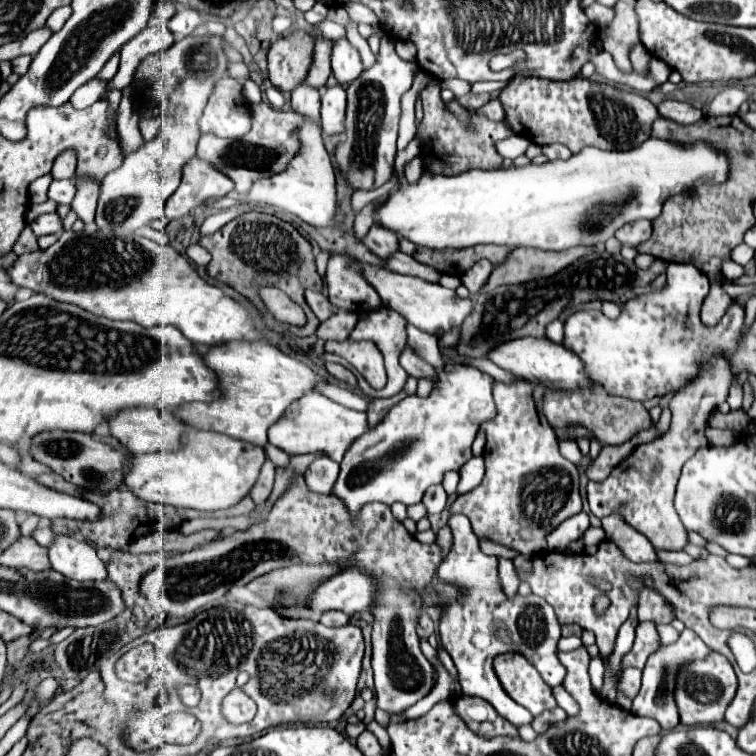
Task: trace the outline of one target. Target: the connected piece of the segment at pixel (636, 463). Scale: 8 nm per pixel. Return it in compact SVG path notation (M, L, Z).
M723 352L713 354L701 362L699 376L693 382L687 382L679 388L671 400L671 428L651 444L637 446L627 460L623 460L607 480L589 482L587 484L587 502L591 512L597 518L605 518L611 512L619 510L627 524L631 524L637 532L645 534L655 548L665 550L683 550L687 544L687 532L681 524L675 508L673 508L673 494L681 474L683 464L695 454L695 450L707 444L705 428L709 412L719 406L729 392L731 384L731 370L729 360Z

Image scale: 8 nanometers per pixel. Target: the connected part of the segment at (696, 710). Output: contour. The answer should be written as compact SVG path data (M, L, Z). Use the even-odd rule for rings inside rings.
M711 654L707 660L691 662L683 668L683 674L679 674L677 682L677 708L681 716L681 724L685 726L709 726L715 722L723 722L725 710L735 698L737 692L737 676L729 660L721 654Z

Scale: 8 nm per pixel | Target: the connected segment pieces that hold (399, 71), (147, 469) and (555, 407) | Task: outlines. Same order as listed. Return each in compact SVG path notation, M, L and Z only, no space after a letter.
M383 38L373 66L365 68L363 74L347 86L345 130L335 148L335 162L343 180L353 190L373 190L391 180L397 152L395 140L401 116L401 96L411 88L413 76L415 64L397 56L395 40Z
M191 428L187 450L179 450L179 454L133 454L125 484L133 494L149 502L215 512L239 504L251 492L263 462L265 452L261 446L219 432Z
M547 388L543 410L545 410L549 424L555 430L567 430L567 428L581 426L581 428L589 430L601 446L623 444L623 442L627 442L627 438L631 438L639 430L645 430L647 426L653 424L649 412L645 410L645 406L641 402L619 398L619 396L609 396L601 388L599 390L575 390L575 392Z

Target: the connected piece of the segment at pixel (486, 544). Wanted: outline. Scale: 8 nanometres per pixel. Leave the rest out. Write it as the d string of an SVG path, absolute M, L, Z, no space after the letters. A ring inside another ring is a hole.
M486 539L480 540L480 548L485 554L496 556L498 558L513 560L519 555L519 553L513 549L488 541Z

